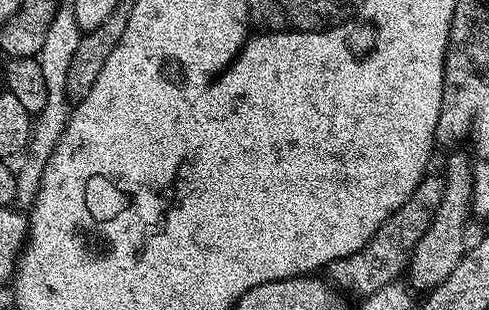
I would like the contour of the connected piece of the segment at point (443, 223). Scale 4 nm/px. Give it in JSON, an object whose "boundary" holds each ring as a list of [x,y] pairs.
{"boundary":[[[450,154],[445,160],[439,209],[435,209],[435,217],[427,233],[423,233],[419,245],[415,245],[412,255],[409,256],[407,279],[409,275],[408,282],[414,288],[422,287],[422,292],[425,293],[432,291],[448,277],[451,269],[455,269],[455,265],[459,265],[467,250],[465,226],[468,225],[472,215],[473,164],[468,154],[453,156]]]}

